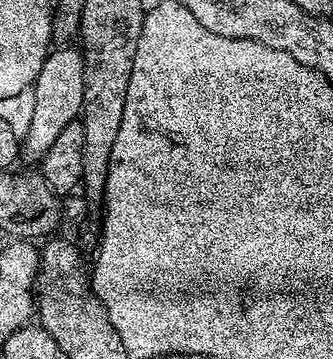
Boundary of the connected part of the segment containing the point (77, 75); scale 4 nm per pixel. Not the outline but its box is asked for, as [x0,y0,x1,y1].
[21,47,85,159]

